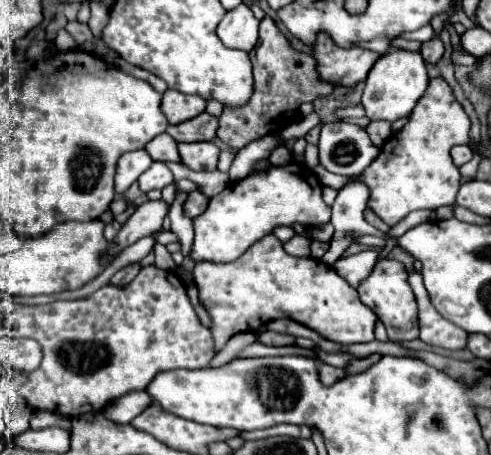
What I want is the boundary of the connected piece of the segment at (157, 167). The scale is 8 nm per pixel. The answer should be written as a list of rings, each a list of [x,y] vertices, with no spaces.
[[[152,162],[152,166],[144,174],[140,174],[140,178],[138,178],[142,192],[148,192],[152,188],[162,190],[166,184],[172,184],[172,182],[174,182],[174,176],[164,162]]]

